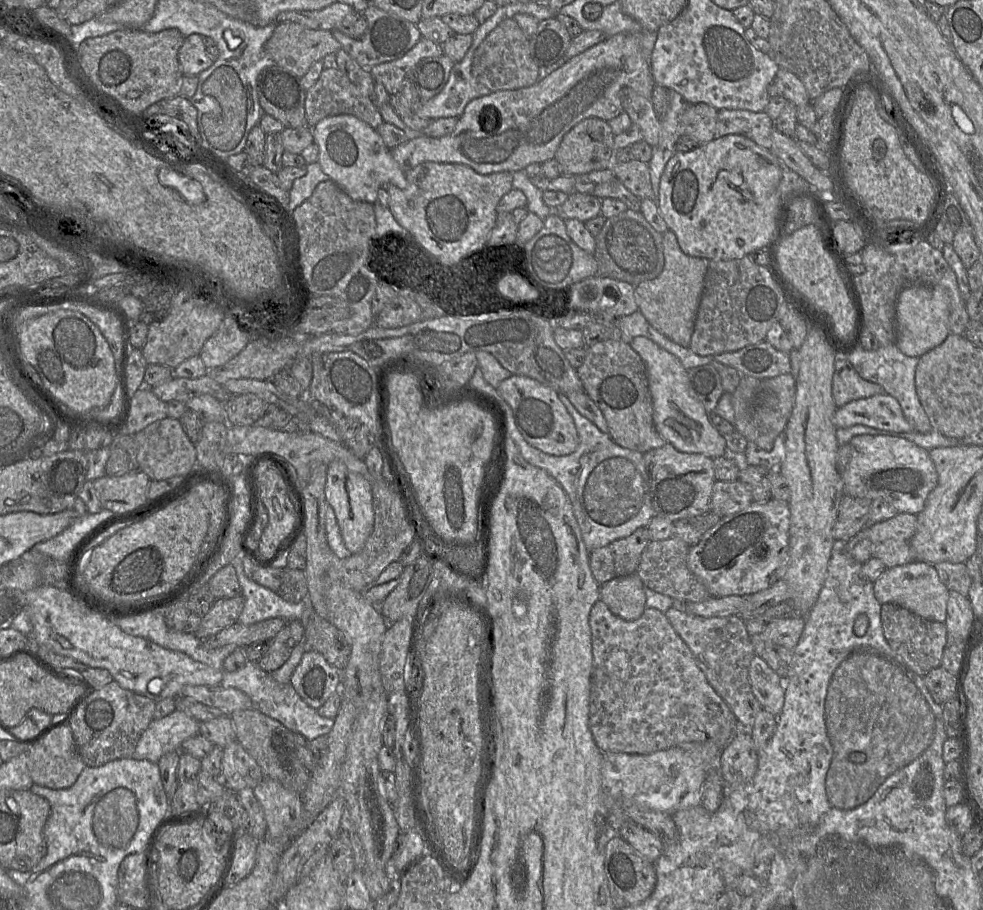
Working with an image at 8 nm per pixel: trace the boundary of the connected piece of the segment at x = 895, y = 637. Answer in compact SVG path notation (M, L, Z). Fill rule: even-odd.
M882 604L881 623L886 641L907 670L925 676L940 667L947 642L945 623L924 619L895 604Z

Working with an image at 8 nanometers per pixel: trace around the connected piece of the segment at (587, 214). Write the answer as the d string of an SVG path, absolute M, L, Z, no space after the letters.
M573 191L563 204L552 209L553 213L557 213L564 220L577 219L586 222L600 214L601 205L600 198L592 194Z

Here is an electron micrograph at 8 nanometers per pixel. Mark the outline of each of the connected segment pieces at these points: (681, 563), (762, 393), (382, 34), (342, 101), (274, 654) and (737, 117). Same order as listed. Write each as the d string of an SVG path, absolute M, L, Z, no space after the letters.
M677 536L663 541L650 541L642 553L637 575L648 589L669 596L679 604L702 602L711 596L688 568L689 550L690 546Z
M782 374L760 380L758 392L749 402L737 402L734 406L734 429L765 451L770 451L776 437L784 431L792 413L796 393L794 377Z
M369 4L362 15L366 18L367 28L362 37L350 38L337 28L331 32L334 38L362 68L369 70L378 64L403 57L422 37L416 24L397 15L390 14Z
M324 68L316 83L306 90L305 116L308 125L314 127L323 118L340 114L353 115L375 129L384 121L373 100L364 95L345 73L338 68Z
M300 620L288 622L270 640L270 647L258 661L258 665L266 672L277 670L288 660L294 648L303 641L304 635L305 628Z
M720 109L717 114L715 138L738 134L754 141L760 147L771 149L771 131L774 121L765 111Z

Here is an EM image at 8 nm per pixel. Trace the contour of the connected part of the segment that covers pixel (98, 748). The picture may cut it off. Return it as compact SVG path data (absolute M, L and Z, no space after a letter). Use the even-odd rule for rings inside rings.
M112 681L96 691L77 709L70 726L78 754L88 767L100 767L108 762L131 758L136 746L154 720L156 702L122 688Z

